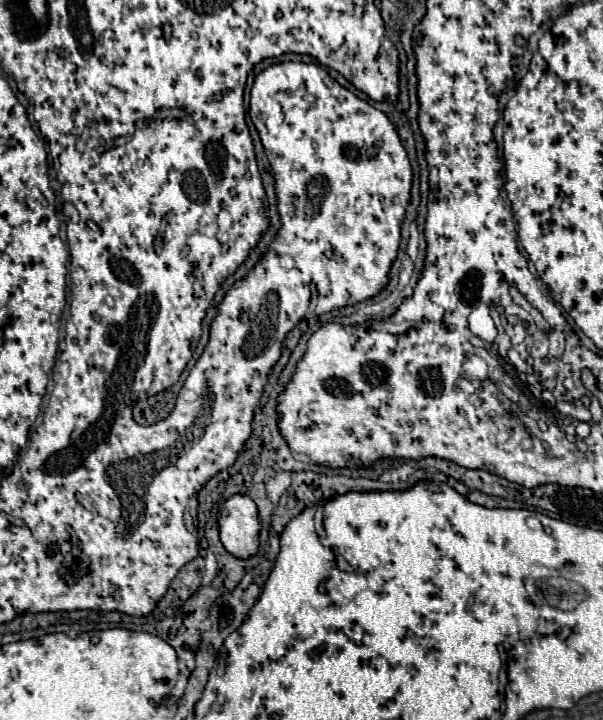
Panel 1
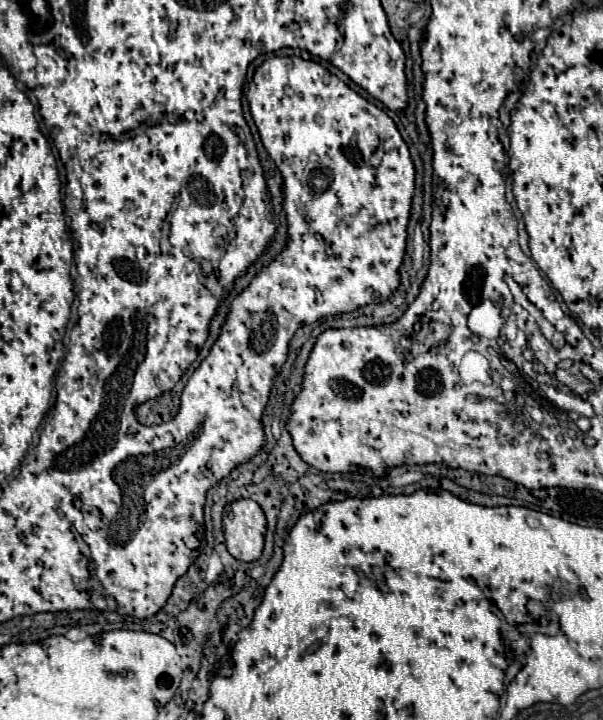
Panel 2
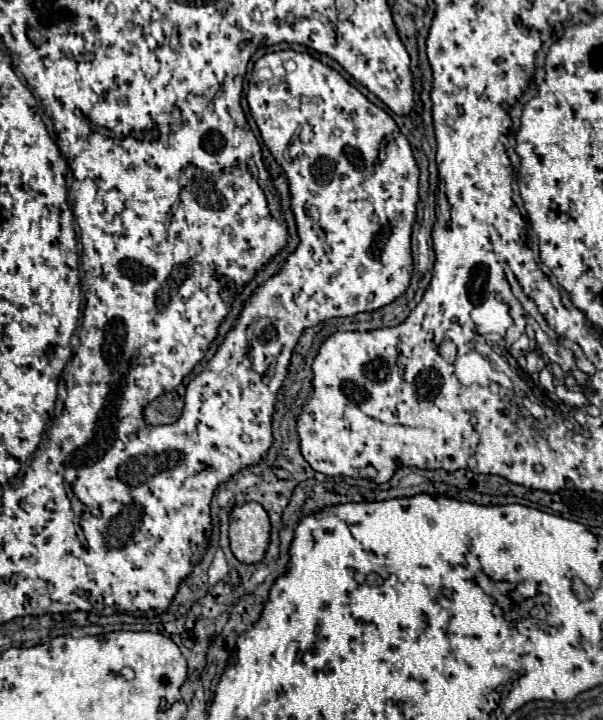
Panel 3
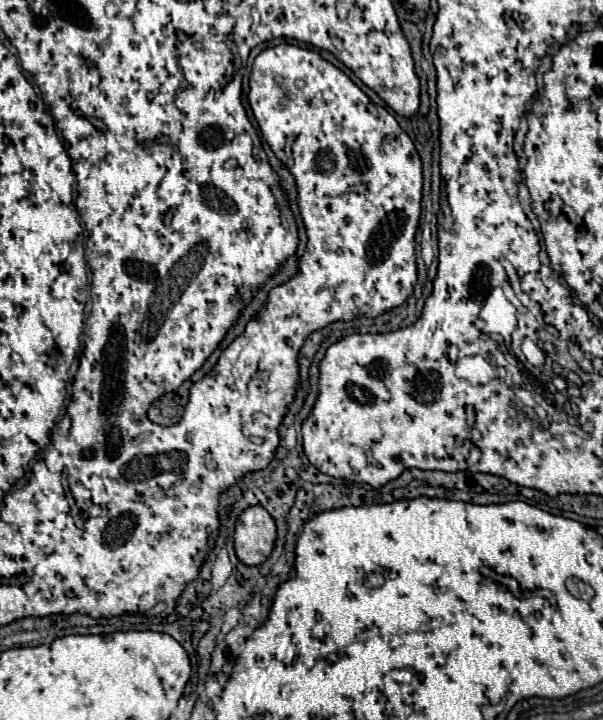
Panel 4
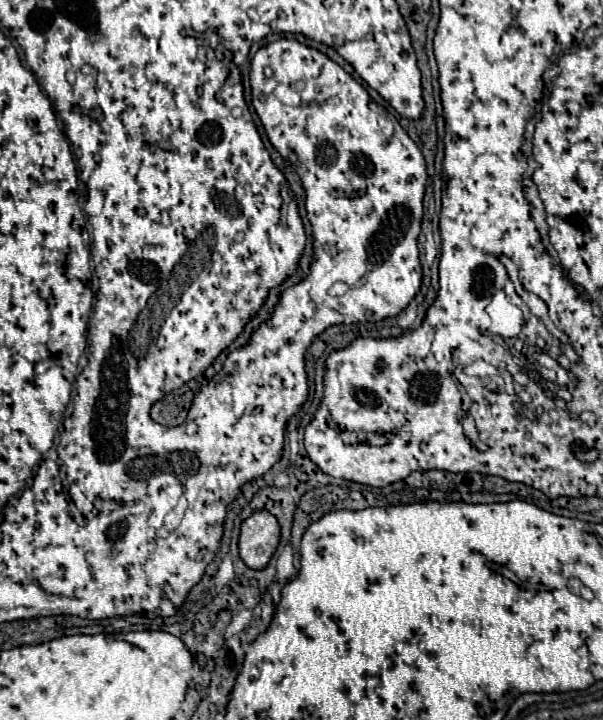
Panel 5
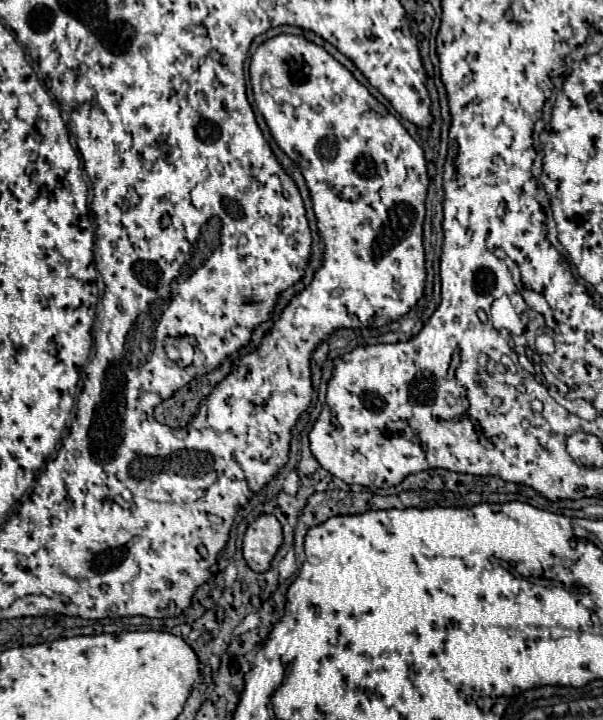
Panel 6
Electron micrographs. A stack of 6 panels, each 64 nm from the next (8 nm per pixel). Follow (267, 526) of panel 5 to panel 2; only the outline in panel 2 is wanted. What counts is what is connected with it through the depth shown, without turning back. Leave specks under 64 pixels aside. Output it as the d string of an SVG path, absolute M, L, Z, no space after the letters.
M248 498L236 500L224 510L224 536L228 552L242 562L254 562L264 550L266 516Z

